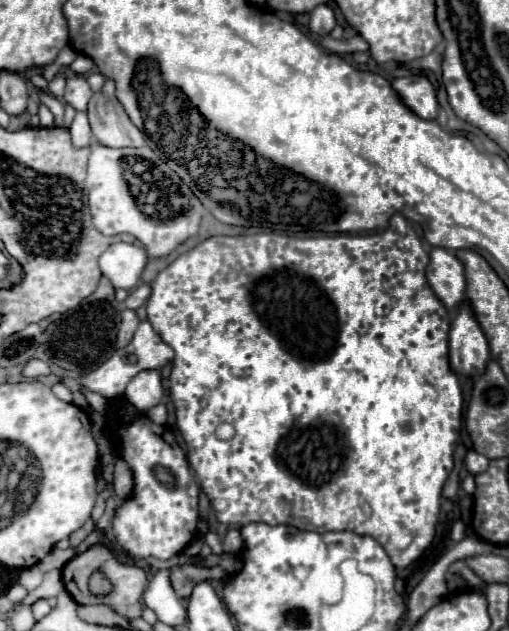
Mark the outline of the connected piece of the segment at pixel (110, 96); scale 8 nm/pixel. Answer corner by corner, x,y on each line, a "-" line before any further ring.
107,80
103,90
95,92
89,102
89,124
93,136
103,146
125,148
125,146
145,146
145,136
123,110
115,96
115,82

